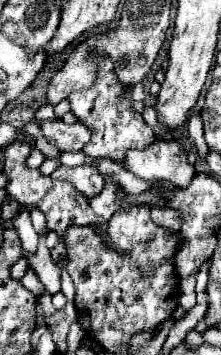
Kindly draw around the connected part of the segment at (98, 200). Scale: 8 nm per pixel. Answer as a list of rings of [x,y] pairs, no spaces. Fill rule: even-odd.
[[[107,180],[107,182],[105,182],[105,188],[103,188],[101,193],[97,195],[97,197],[88,200],[91,210],[93,210],[97,216],[101,216],[103,220],[109,220],[111,214],[117,212],[117,206],[115,206],[115,202],[113,202],[117,188],[119,188],[117,182]]]

